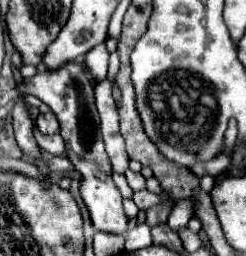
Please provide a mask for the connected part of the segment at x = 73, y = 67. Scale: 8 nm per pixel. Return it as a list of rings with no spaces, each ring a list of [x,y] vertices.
[[[70,61],[56,71],[42,71],[30,79],[22,79],[18,83],[18,91],[22,95],[34,95],[44,101],[60,121],[60,135],[68,147],[68,159],[74,163],[80,173],[80,193],[90,211],[92,223],[96,231],[124,235],[128,229],[128,215],[122,207],[122,195],[112,181],[112,165],[108,153],[104,151],[102,133],[100,133],[100,117],[94,105],[94,83],[90,81],[84,65],[80,61]]]

